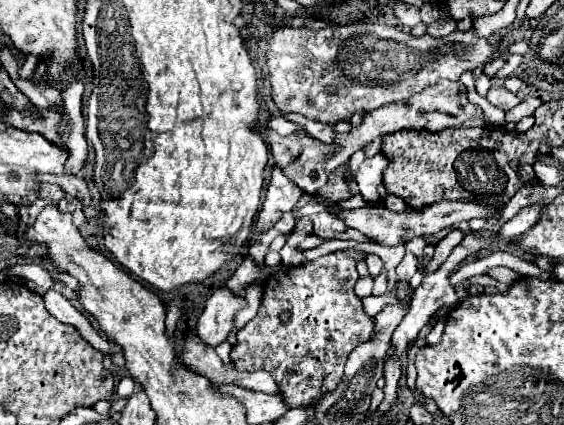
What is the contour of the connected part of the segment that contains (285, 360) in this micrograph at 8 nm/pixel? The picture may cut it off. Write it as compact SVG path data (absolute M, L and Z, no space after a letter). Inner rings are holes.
M349 248L332 252L328 256L322 256L318 260L306 262L296 268L282 266L278 272L270 276L270 280L264 286L264 296L258 314L238 330L238 342L232 346L230 358L238 370L268 370L274 374L276 382L280 384L282 400L290 408L306 406L314 400L318 400L322 394L334 390L344 376L344 364L350 356L350 352L372 338L374 334L374 316L366 314L362 308L362 298L354 294L354 284L358 280L356 262L366 256L366 252ZM290 310L292 318L288 324L280 322L280 312Z

